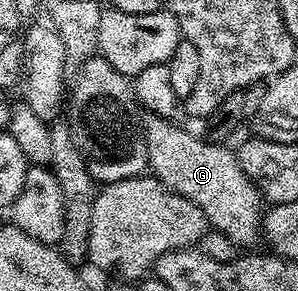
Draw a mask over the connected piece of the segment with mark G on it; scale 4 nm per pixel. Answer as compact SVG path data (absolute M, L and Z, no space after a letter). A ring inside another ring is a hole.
M144 113L141 118L143 139L147 149L150 173L174 194L185 196L207 217L210 229L225 232L240 248L255 248L261 242L261 223L265 213L265 199L259 189L241 172L241 164L234 149L198 138L174 121L156 114Z

